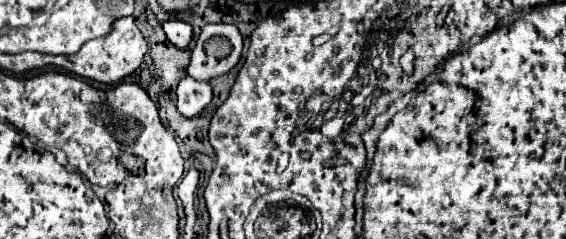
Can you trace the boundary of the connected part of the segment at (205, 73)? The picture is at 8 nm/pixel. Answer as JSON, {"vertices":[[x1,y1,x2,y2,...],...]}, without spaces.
{"vertices":[[208,24,197,39,187,73,195,81,209,81,219,77,235,67,242,57,242,50,243,37,237,27]]}

